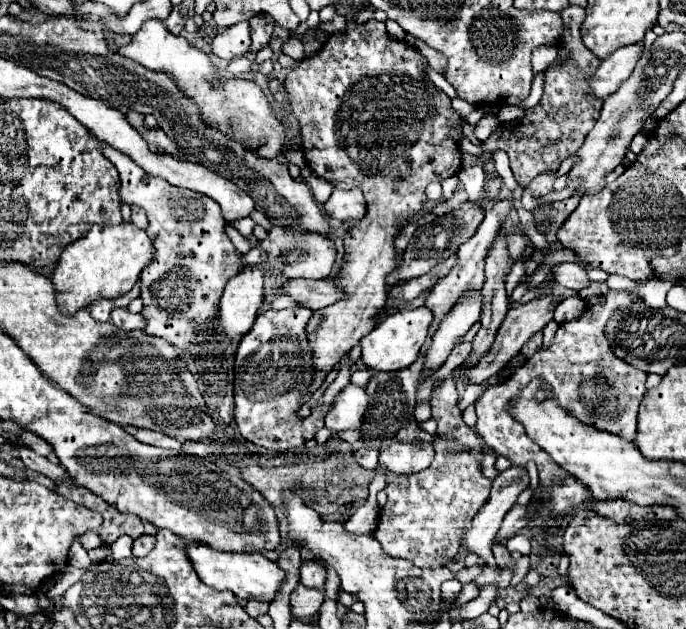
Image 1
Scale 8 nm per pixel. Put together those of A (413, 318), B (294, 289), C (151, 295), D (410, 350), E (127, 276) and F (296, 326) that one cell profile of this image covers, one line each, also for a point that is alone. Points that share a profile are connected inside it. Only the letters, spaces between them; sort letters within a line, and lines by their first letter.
A D
B
C
E
F

